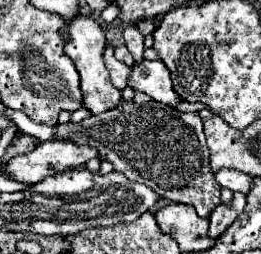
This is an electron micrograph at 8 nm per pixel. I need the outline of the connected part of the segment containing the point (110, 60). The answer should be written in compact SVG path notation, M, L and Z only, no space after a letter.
M111 46L105 48L103 58L105 58L105 64L107 64L107 68L109 68L109 76L111 76L113 86L119 88L119 90L127 88L127 78L129 78L129 70L131 70L131 68L113 58L113 48L111 48Z

